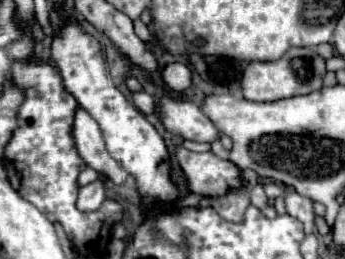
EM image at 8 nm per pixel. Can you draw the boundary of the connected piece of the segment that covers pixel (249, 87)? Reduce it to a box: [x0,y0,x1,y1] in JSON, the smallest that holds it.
[241,48,325,102]

